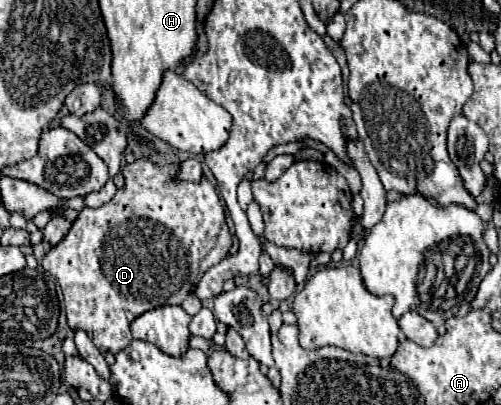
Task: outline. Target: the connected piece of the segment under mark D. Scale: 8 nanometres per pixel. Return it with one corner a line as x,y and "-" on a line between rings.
135,160
133,164
127,164
123,168
123,176
125,176
125,186
121,190
117,190
117,194
103,206
99,208
83,208
69,234
57,244
53,246
45,258
41,260
43,268
47,274
55,276
57,282
61,284
63,288
63,296
65,296
65,310
67,310
67,324
71,330
83,330
87,332
87,336
93,340
93,344
105,354
105,352
111,352
111,354
117,354
121,352
121,348
127,348
131,342
133,342
133,336
129,332
129,326
131,322
141,316
141,312
149,312
153,308
161,308
161,306
167,306
167,304
181,304
191,292
193,288
197,286
197,280
201,280
203,274
212,266
219,264
231,250
231,244
233,244
233,238
231,238
231,232
225,224
225,210
219,202
219,194
215,190
215,186
209,182
207,176
203,176
199,182
177,182
175,176
177,176
177,164
165,164
165,166
157,166
149,160

